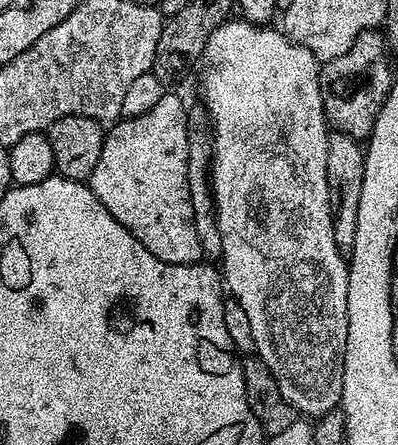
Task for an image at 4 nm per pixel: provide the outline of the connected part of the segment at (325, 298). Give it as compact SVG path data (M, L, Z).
M241 17L231 18L229 21L221 23L219 27L212 33L212 37L208 37L208 45L202 50L200 56L200 64L202 63L202 99L206 102L206 111L210 114L210 123L214 126L214 143L212 142L212 158L210 161L210 187L211 193L214 196L214 213L215 219L218 222L220 229L220 238L223 241L223 253L220 258L220 275L224 280L224 287L227 292L233 297L238 304L243 307L245 315L248 317L248 322L252 328L252 341L254 342L254 351L257 358L264 361L264 365L268 365L268 369L272 373L272 377L276 381L276 385L280 385L280 393L284 397L284 401L288 401L288 405L294 407L295 412L302 417L321 417L327 415L329 411L335 410L342 402L342 378L344 377L344 353L346 352L346 342L348 341L348 266L347 256L344 254L343 248L336 245L336 237L332 229L333 215L330 214L330 194L328 193L328 124L326 122L326 114L324 113L324 105L322 104L322 94L320 93L320 83L318 81L318 72L320 70L319 60L314 58L314 55L308 49L304 49L300 44L293 43L286 35L282 34L281 30L275 29L270 25L259 25L257 23L247 23Z

